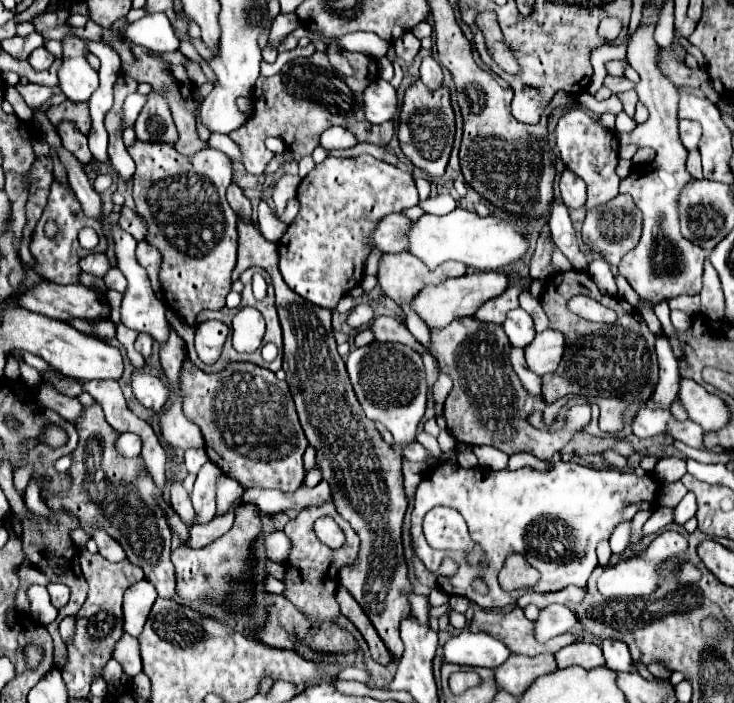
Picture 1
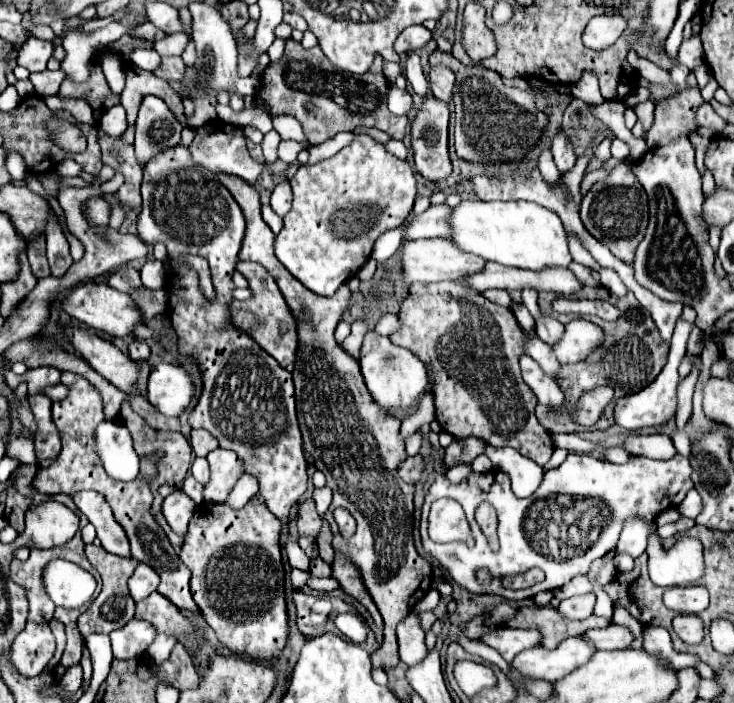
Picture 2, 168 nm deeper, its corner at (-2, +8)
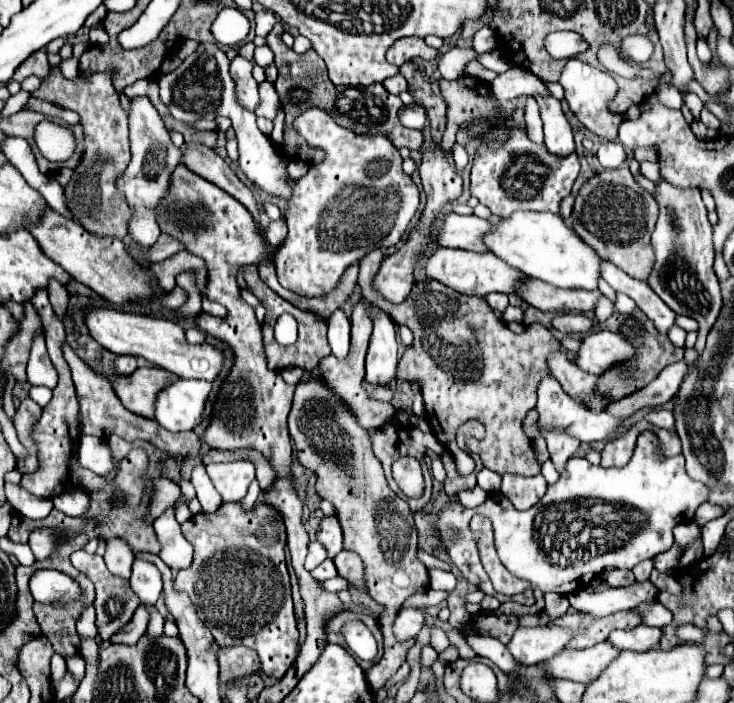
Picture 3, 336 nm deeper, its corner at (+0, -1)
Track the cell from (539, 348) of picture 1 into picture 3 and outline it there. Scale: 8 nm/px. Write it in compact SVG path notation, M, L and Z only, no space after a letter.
M598 331L588 333L582 339L580 349L574 355L574 363L592 375L604 373L614 363L622 363L634 357L634 347L618 333Z

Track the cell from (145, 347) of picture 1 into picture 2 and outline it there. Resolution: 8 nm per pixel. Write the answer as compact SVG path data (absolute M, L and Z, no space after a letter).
M134 340L130 346L128 346L128 354L132 360L148 360L150 356L150 348L146 342L140 342L140 340Z

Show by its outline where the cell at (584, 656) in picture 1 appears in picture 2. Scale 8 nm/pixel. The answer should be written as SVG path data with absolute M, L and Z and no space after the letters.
M610 624L608 628L594 628L586 634L586 638L592 638L598 650L622 650L630 648L634 642L634 634L618 624Z

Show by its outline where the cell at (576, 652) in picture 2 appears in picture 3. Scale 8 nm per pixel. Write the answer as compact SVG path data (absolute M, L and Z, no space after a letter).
M598 643L588 649L564 649L554 659L548 659L542 669L554 679L570 679L580 683L590 683L594 677L600 675L602 669L618 655L618 651L608 643Z

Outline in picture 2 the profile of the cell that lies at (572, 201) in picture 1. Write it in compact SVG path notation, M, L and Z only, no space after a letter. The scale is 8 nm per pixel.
M558 130L558 134L552 138L552 154L554 154L554 162L562 174L566 174L568 170L574 168L576 154L574 154L570 138L564 136L562 130Z

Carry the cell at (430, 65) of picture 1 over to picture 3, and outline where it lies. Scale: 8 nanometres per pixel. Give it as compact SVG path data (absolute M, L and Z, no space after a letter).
M455 143L451 155L452 157L454 157L455 166L459 171L468 164L468 153L464 149L464 147L462 147L462 145L458 145L458 143Z

